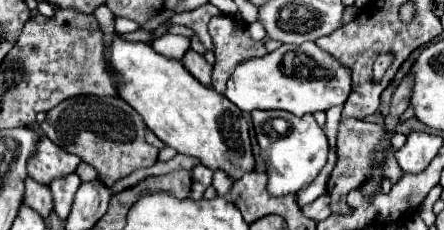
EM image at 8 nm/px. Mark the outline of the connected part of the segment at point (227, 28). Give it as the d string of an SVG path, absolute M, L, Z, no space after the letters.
M214 17L210 21L210 35L216 45L216 65L212 75L212 87L218 87L218 93L224 93L228 77L234 73L238 63L246 59L264 57L264 41L254 41L248 33L246 23L232 17Z

